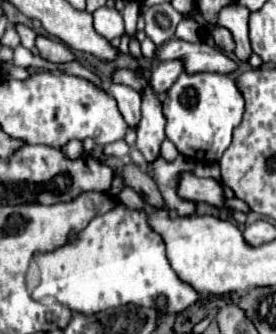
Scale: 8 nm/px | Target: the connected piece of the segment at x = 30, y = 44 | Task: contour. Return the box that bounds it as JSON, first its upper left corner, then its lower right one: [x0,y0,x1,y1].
[17,25,39,55]

